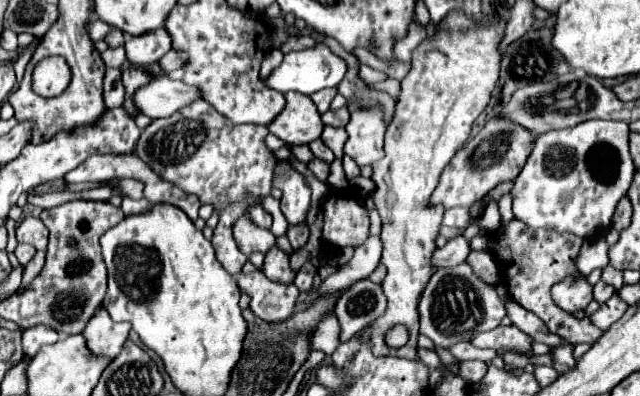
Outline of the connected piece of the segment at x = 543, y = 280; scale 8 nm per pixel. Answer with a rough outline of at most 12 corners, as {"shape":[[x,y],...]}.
{"shape":[[516,217],[488,235],[514,301],[572,345],[596,343],[590,319],[562,313],[554,283],[584,239]]}

